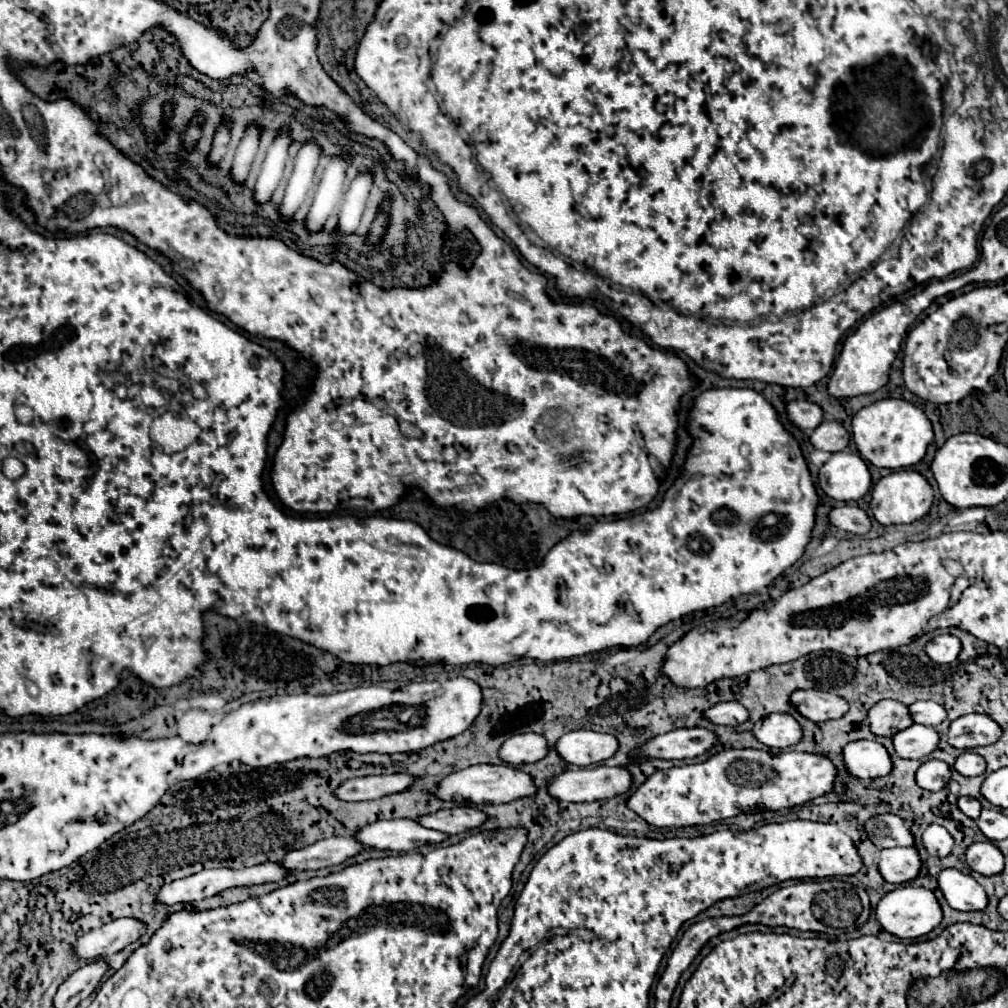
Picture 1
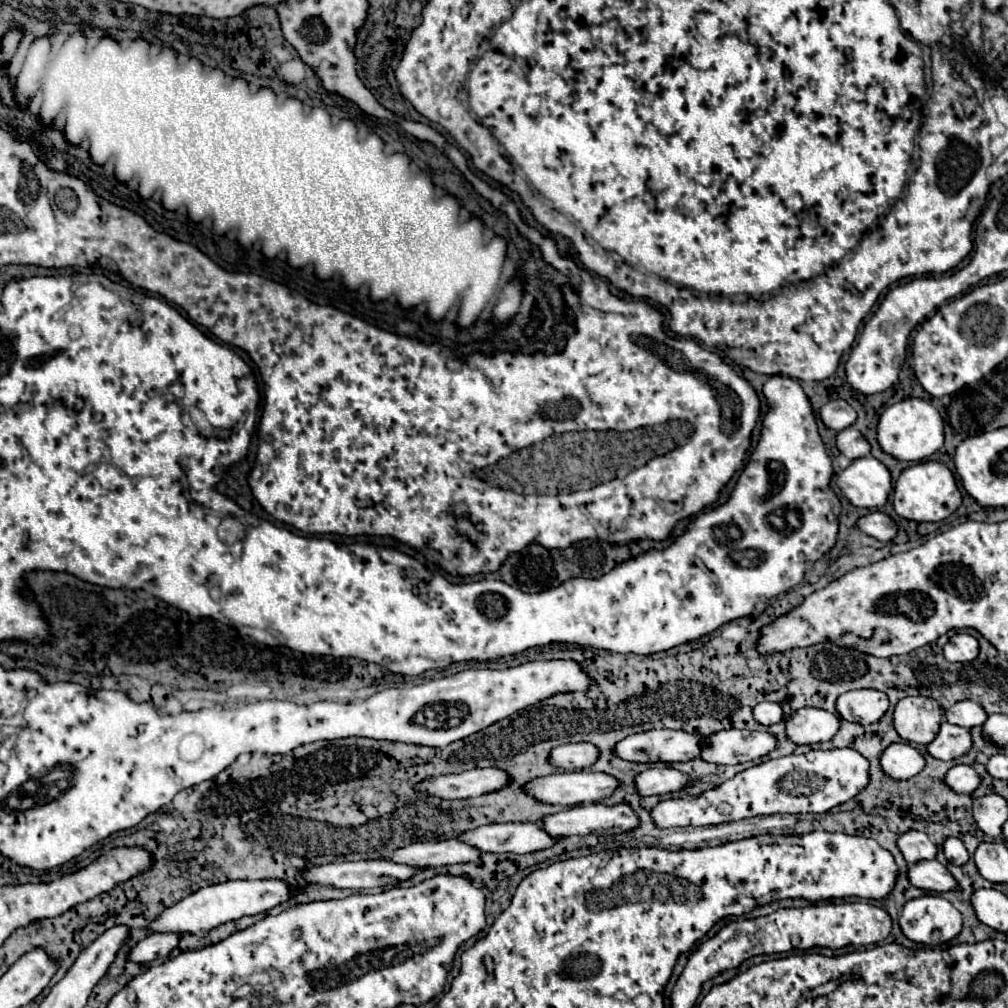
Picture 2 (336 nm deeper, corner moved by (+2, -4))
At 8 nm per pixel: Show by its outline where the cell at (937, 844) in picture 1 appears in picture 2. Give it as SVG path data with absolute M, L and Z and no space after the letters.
M947 838L947 842L943 842L943 852L945 852L945 858L957 866L961 866L969 860L969 854L959 838Z

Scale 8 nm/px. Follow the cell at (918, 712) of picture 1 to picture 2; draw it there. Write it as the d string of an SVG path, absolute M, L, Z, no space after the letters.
M963 700L951 706L949 710L943 710L943 716L947 722L961 726L961 728L973 728L981 726L987 720L987 712L973 700Z

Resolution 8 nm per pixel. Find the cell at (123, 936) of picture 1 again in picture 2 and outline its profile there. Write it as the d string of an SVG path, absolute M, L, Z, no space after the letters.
M231 880L225 884L207 886L203 890L197 890L195 894L183 898L175 906L163 910L163 914L155 916L149 922L149 932L173 932L173 934L205 934L215 926L221 926L229 920L239 920L243 916L259 914L265 910L271 910L279 902L287 900L291 896L291 890L281 880Z

